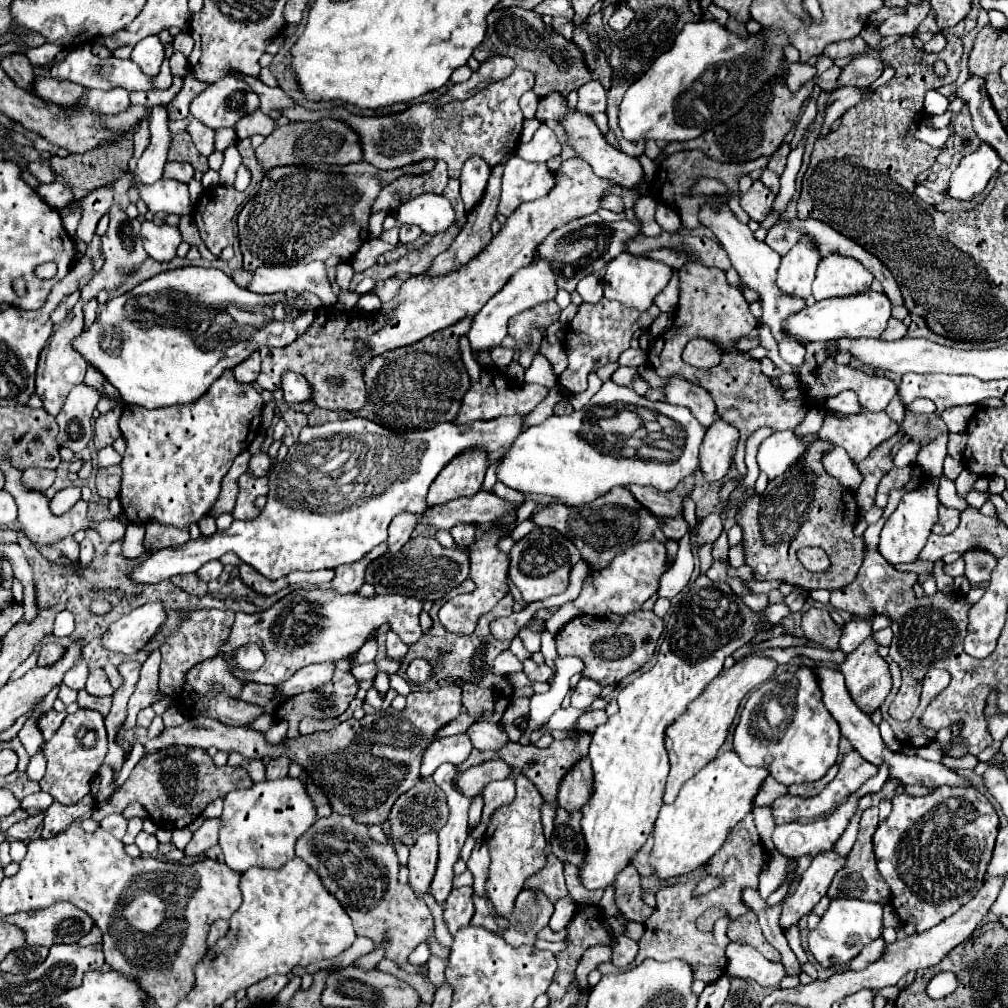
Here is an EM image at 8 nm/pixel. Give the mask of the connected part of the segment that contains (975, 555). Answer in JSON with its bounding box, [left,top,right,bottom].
[965,551,997,587]

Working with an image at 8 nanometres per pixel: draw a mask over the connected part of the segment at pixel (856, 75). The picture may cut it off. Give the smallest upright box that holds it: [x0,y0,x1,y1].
[837,25,883,87]

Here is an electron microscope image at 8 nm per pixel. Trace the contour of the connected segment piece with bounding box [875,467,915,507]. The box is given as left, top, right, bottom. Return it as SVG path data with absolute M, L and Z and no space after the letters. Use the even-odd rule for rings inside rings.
M893 467L889 473L885 473L877 485L877 497L875 497L875 505L877 507L885 507L887 503L887 495L889 491L902 489L903 485L911 479L915 467Z

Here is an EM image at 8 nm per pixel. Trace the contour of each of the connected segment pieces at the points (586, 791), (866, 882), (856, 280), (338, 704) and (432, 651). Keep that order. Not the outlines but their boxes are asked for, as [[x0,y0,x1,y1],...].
[[557,757,593,811],[827,807,891,903],[813,253,873,301],[275,655,357,735],[397,593,513,723]]

